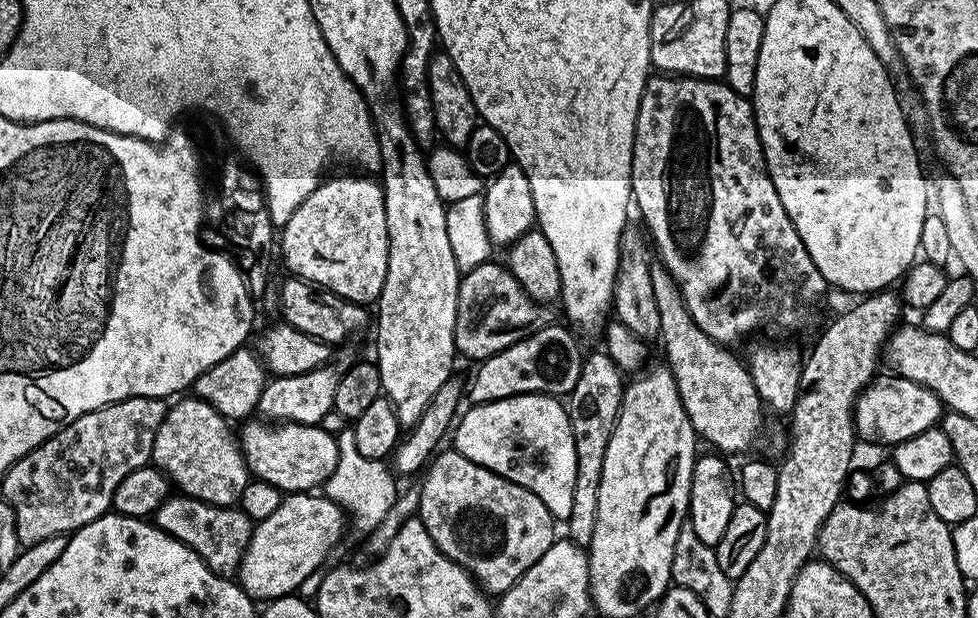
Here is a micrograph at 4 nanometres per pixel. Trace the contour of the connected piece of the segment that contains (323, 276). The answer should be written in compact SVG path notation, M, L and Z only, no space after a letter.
M340 176L337 180L325 179L312 191L310 198L306 198L306 202L302 202L302 206L298 206L298 210L294 210L294 214L290 214L290 222L283 224L278 232L279 255L284 255L284 264L292 271L289 273L295 279L306 280L309 284L315 284L318 288L325 288L327 292L338 294L343 300L349 300L355 304L363 304L365 306L375 305L379 301L382 294L382 286L386 282L386 266L388 265L388 231L386 230L384 189L375 179L373 180L367 180L364 176Z

